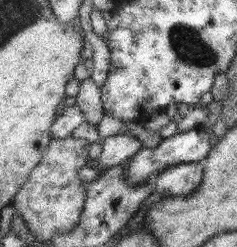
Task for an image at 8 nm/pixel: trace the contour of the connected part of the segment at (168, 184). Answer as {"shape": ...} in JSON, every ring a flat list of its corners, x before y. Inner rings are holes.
{"shape":[[178,163,162,170,156,178,156,191,162,197,187,196,199,189,203,163]]}

